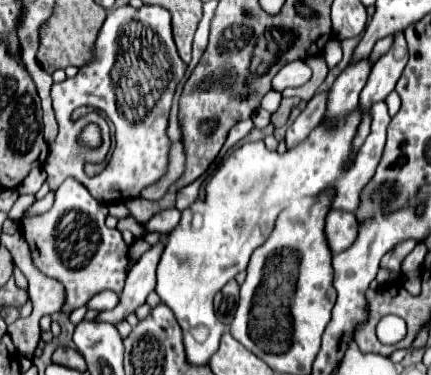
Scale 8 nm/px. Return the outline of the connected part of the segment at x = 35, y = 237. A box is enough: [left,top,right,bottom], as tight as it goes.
[21,178,129,314]

